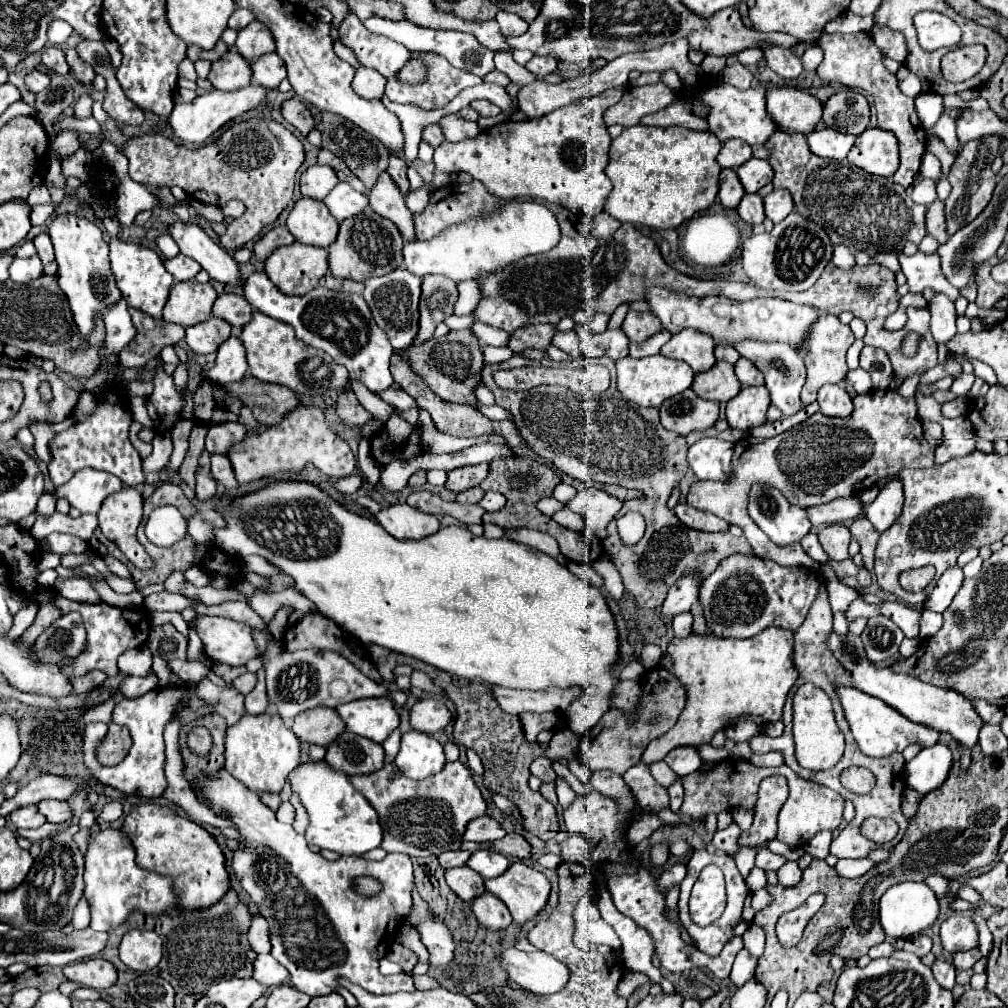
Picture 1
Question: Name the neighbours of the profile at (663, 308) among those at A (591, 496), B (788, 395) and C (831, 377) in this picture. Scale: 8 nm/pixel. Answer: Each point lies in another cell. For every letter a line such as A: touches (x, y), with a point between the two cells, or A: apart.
A: apart
B: touches (769, 341)
C: touches (808, 334)

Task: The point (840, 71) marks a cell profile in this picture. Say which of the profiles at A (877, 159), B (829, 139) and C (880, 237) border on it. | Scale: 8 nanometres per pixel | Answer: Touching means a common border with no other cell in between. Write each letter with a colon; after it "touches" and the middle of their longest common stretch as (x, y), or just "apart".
A: touches (897, 146)
B: apart
C: touches (899, 184)

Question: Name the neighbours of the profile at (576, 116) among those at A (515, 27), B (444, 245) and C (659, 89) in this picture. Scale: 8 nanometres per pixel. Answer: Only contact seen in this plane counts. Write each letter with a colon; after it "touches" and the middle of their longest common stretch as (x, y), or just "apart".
A: apart
B: touches (523, 198)
C: touches (612, 106)

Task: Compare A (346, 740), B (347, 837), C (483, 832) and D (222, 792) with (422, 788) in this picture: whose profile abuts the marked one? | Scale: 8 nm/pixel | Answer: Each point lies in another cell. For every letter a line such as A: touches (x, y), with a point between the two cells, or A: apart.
A: touches (367, 773)
B: touches (370, 805)
C: touches (467, 825)
D: touches (400, 853)

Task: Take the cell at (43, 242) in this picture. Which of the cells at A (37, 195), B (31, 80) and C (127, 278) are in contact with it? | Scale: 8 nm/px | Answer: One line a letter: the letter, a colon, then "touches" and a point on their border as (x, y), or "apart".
A: apart
B: apart
C: apart

